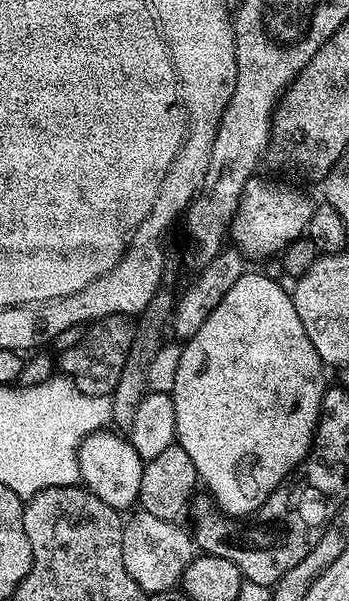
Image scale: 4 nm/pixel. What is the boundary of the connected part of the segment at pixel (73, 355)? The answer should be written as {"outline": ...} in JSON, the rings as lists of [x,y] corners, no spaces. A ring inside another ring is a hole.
{"outline":[[[110,315],[92,324],[83,340],[63,352],[59,359],[60,372],[71,379],[87,396],[105,396],[115,391],[117,381],[128,360],[135,336],[134,322],[130,316]]]}

